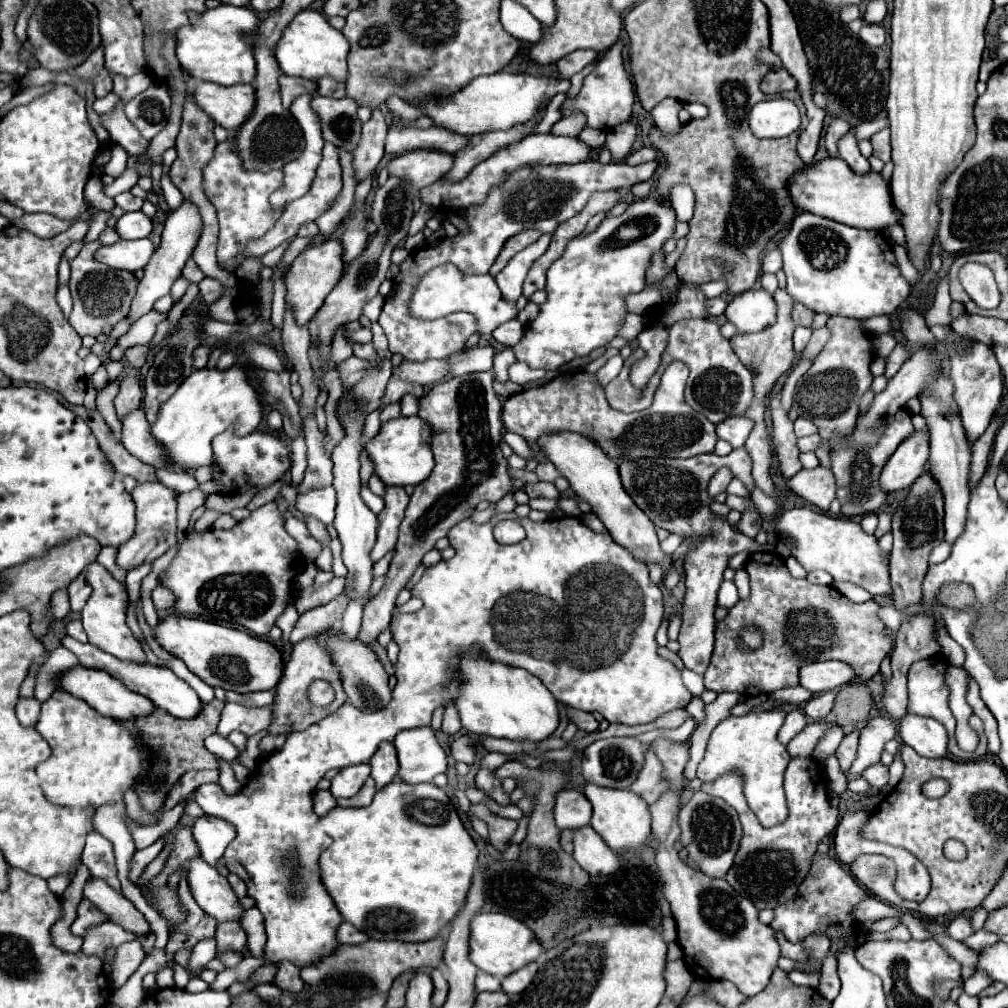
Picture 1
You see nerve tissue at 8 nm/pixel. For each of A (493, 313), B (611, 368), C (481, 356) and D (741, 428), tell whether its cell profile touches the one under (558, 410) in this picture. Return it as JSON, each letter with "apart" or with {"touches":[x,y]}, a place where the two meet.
{"A":"apart","B":{"touches":[598,381]},"C":"apart","D":{"touches":[715,432]}}

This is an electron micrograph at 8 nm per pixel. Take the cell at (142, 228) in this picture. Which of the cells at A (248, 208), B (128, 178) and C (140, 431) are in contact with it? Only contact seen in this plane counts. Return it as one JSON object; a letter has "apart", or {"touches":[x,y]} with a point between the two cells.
{"A":"apart","B":"apart","C":"apart"}

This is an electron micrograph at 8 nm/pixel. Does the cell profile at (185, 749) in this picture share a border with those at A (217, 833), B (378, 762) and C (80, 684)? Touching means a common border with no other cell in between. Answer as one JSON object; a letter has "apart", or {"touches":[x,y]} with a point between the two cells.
{"A":"apart","B":"apart","C":{"touches":[145,715]}}

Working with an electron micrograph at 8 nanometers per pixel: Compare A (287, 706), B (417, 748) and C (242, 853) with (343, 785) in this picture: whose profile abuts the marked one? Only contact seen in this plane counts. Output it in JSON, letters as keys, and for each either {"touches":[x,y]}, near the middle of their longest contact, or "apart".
{"A":"apart","B":"apart","C":{"touches":[353,765]}}

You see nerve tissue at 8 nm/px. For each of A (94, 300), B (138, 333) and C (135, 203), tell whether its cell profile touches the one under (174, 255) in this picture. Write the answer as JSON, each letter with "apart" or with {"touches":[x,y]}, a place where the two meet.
{"A":{"touches":[132,299]},"B":{"touches":[142,315]},"C":"apart"}

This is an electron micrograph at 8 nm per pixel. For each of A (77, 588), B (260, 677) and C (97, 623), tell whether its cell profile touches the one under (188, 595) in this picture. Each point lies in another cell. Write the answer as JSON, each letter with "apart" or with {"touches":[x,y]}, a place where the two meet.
{"A":"apart","B":{"touches":[221,624]},"C":"apart"}

